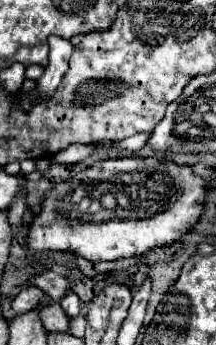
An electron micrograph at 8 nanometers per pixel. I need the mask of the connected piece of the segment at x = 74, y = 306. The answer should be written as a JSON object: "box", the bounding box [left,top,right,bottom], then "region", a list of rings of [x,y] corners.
{"box":[59,291,81,319],"region":[[[71,291],[69,295],[65,295],[65,299],[61,299],[61,301],[59,301],[59,305],[63,307],[65,315],[67,315],[67,317],[71,317],[71,319],[75,319],[75,317],[79,315],[79,311],[81,311],[79,297],[77,297],[73,291]]]}

